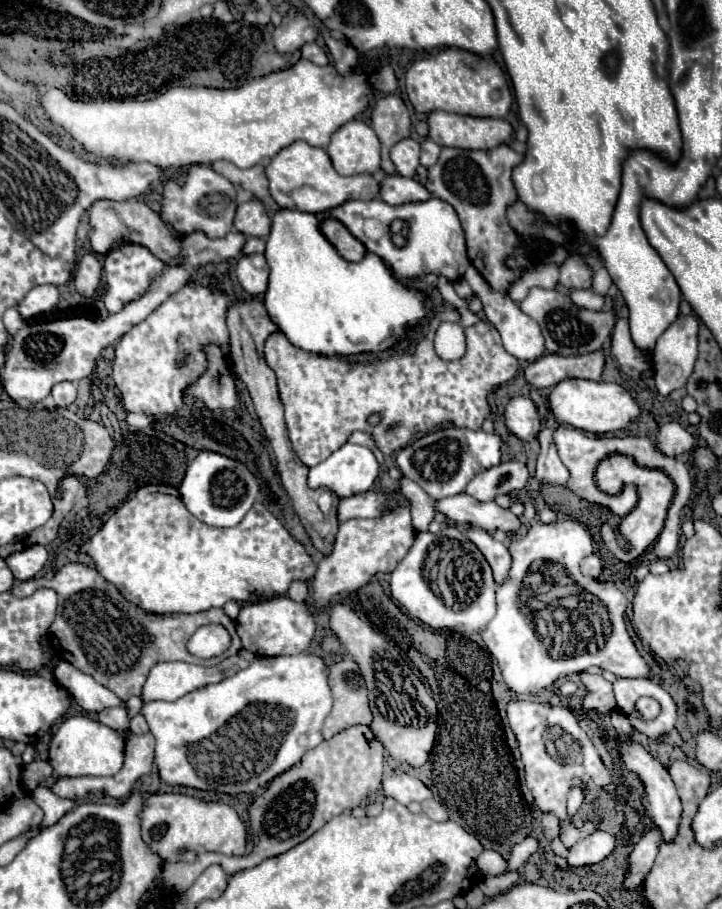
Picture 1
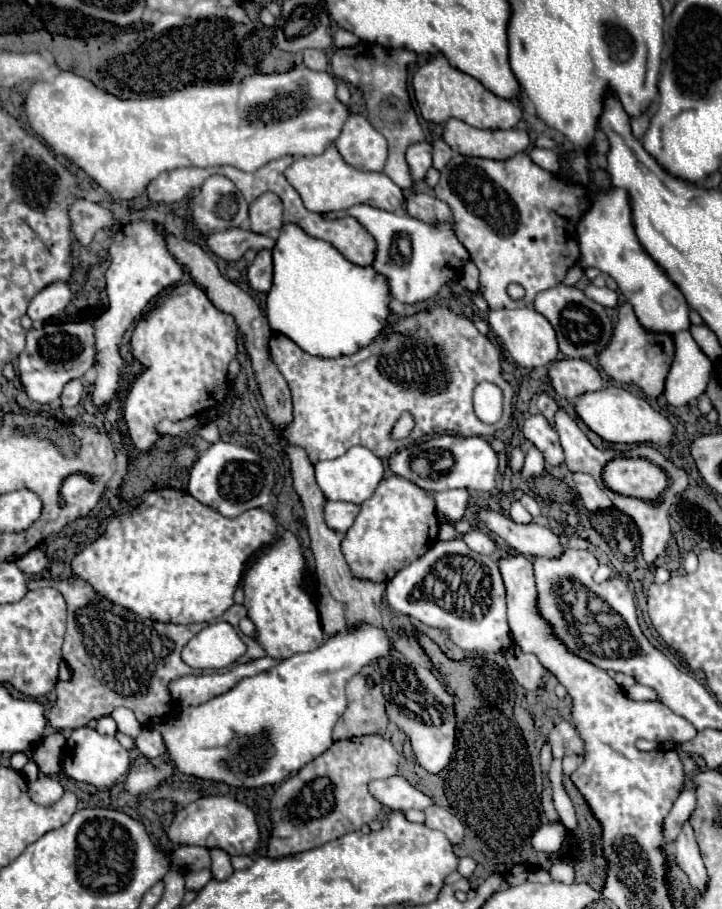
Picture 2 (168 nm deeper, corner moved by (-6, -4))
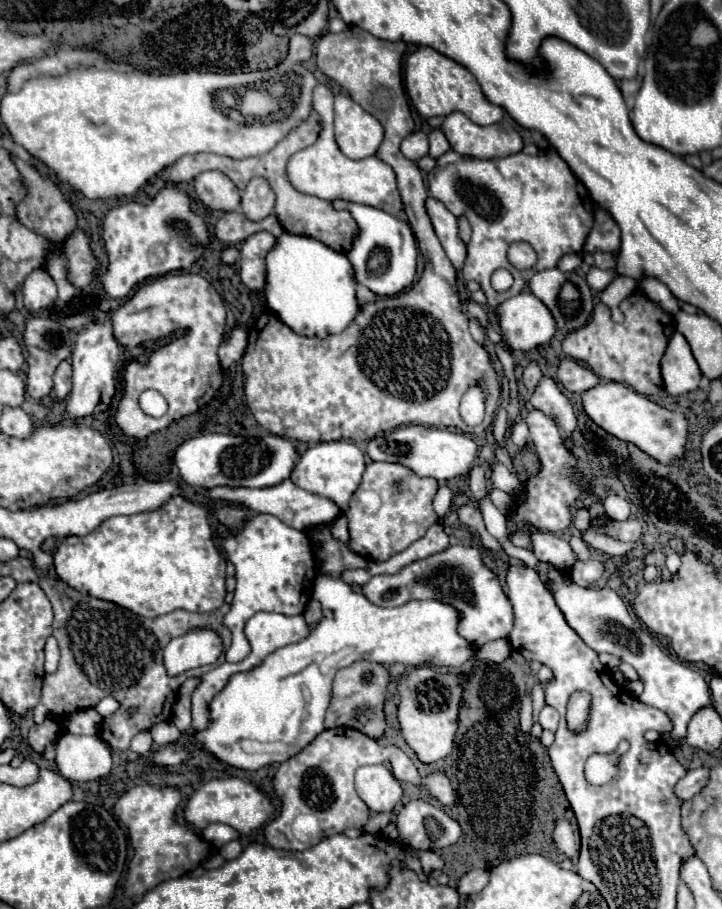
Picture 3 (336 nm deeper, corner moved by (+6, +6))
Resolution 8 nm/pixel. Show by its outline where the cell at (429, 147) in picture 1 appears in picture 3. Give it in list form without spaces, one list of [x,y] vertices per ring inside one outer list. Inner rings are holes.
[[[432,130],[428,138],[430,138],[430,152],[428,152],[428,156],[438,158],[438,156],[442,156],[446,150],[450,150],[450,144],[448,144],[446,136],[442,134],[442,130]]]

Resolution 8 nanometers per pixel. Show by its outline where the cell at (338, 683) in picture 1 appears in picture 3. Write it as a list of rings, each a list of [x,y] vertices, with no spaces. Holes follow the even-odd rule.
[[[360,660],[348,668],[338,670],[332,686],[332,700],[326,712],[326,728],[348,726],[356,728],[370,738],[380,738],[384,734],[384,692],[390,682],[390,674],[382,664],[374,664],[368,660]]]

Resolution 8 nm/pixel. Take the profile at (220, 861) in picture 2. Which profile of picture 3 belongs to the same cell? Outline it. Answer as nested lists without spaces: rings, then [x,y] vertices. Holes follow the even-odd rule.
[[[210,824],[210,826],[202,832],[202,836],[204,836],[204,840],[208,840],[216,850],[220,850],[226,842],[238,838],[236,830],[232,830],[232,828],[226,826],[226,824]]]

